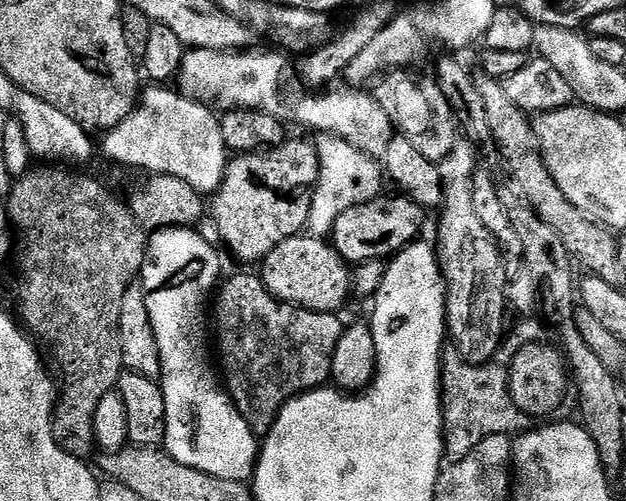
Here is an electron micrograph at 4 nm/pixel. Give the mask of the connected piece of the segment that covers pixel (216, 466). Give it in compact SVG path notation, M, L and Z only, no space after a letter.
M191 226L152 231L139 275L139 282L146 296L150 325L153 326L158 353L161 354L162 370L159 381L165 394L165 438L162 447L174 460L193 470L213 474L213 478L246 481L254 473L261 444L255 429L237 411L227 395L227 389L217 375L216 365L215 368L211 365L211 356L207 353L209 303L220 283L219 271L223 264L214 246L201 233L195 231L199 230Z

